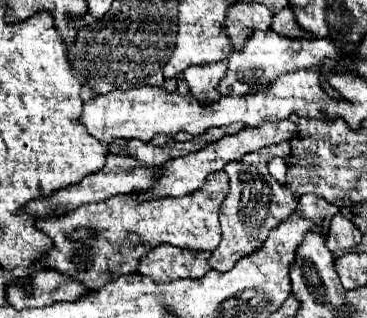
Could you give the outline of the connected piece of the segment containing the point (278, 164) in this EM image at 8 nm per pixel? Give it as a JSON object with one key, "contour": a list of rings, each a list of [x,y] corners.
{"contour":[[[275,157],[275,159],[271,159],[269,161],[269,173],[277,179],[277,183],[279,185],[285,185],[285,173],[287,173],[287,163],[283,161],[283,159],[279,159],[279,157]]]}

